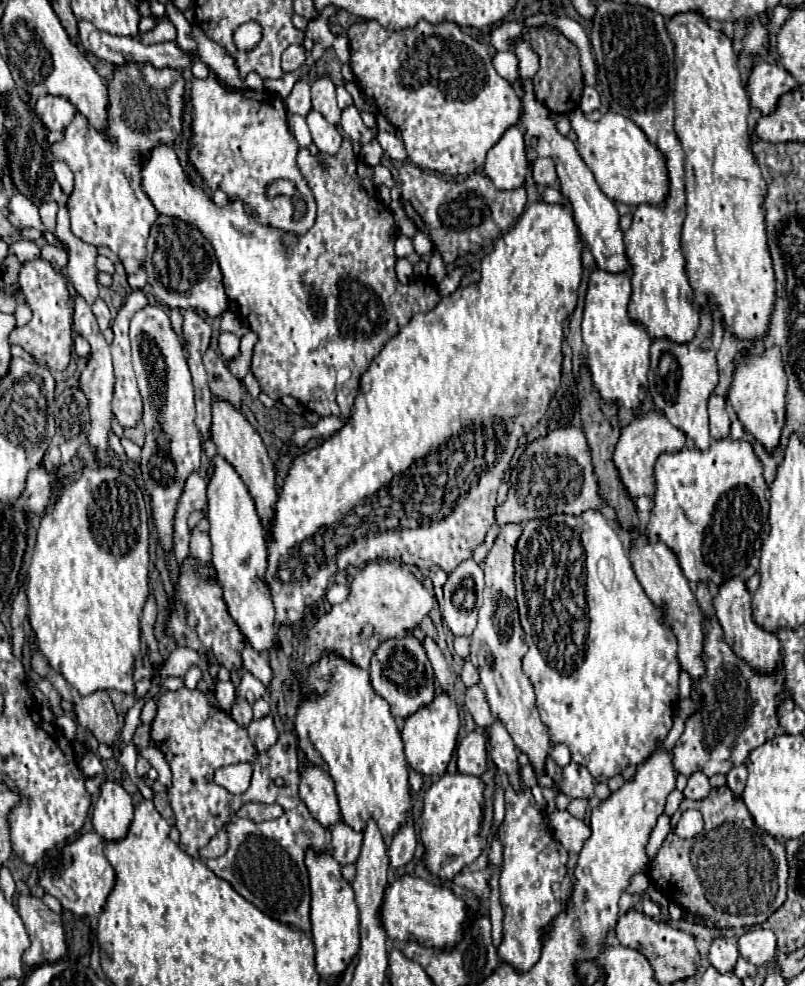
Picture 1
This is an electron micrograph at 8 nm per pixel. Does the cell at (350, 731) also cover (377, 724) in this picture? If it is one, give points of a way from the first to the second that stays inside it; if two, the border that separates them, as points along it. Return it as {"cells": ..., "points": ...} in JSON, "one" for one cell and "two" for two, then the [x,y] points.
{"cells":"one","points":[[375,729]]}

